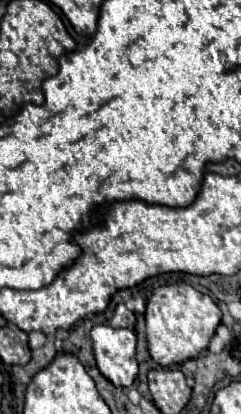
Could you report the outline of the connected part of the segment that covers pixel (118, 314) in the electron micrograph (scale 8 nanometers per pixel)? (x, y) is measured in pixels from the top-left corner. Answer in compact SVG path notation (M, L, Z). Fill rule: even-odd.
M118 303L118 305L116 305L116 311L114 311L114 317L110 319L110 325L132 329L132 327L136 325L136 317L134 317L134 313L132 313L132 311L128 311L128 309L126 309L126 305L124 305L124 303Z

